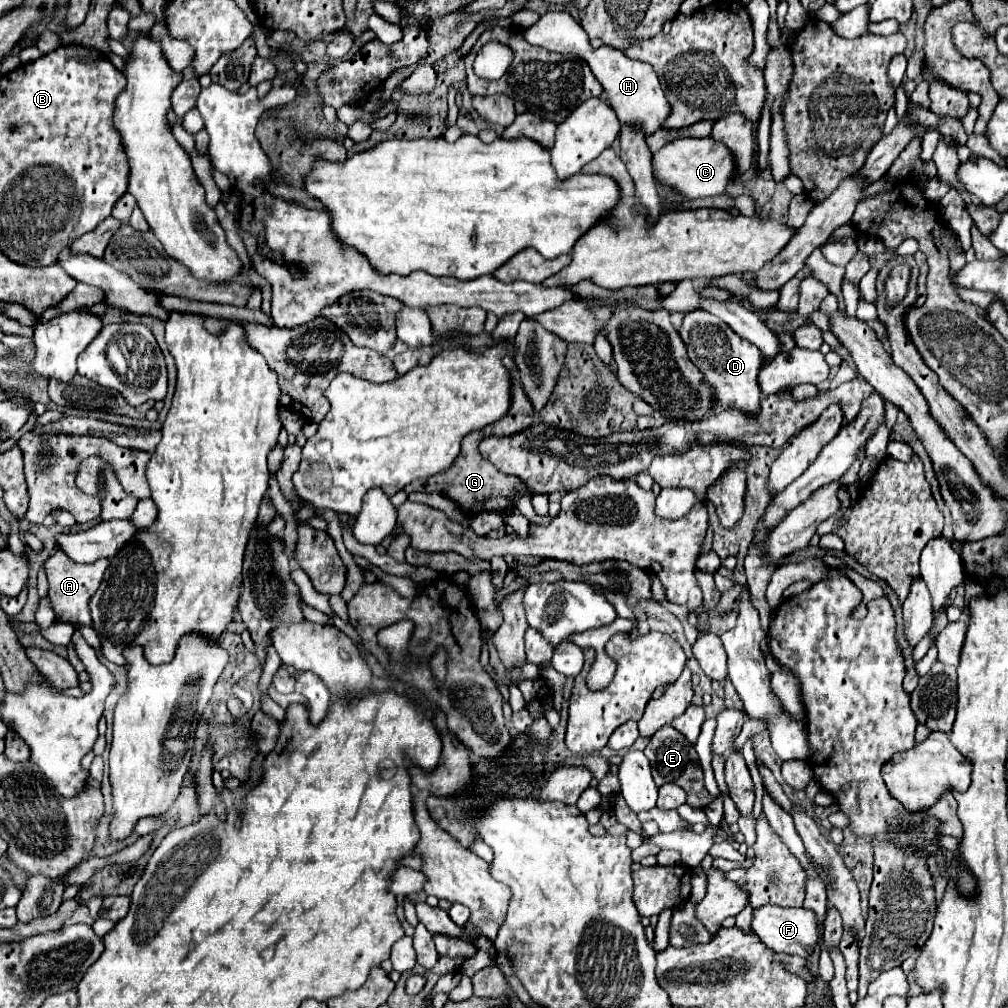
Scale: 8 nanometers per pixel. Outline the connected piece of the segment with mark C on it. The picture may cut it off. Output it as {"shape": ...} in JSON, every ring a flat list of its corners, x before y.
{"shape":[[683,137,667,143,657,153,653,153,653,169,655,169,653,171,655,179,663,187,675,189,687,199,697,199,697,197,711,197,725,193,727,183,733,177,735,163,729,149,723,143,715,141,713,137,703,137,703,139]]}

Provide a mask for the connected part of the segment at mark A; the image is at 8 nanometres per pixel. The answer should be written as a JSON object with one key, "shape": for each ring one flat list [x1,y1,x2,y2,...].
{"shape":[[59,551,45,561,47,579,49,579,49,599,51,599,51,605,53,605,59,621,67,621,75,627,77,625,87,625,87,627,93,625,91,615,89,615,89,599,99,589,107,567,109,567,107,559,101,559,101,561,89,563,89,565,79,565,79,563,71,561,65,553,59,553]]}

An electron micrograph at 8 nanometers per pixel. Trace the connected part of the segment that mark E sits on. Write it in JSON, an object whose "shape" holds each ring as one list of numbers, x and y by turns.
{"shape":[[665,725,661,727,651,739,649,739,649,745,645,747,645,755,647,759,651,761,651,769,653,769,653,779,673,779,679,787,685,789,687,793,687,803,693,805,695,809,703,809,709,801,713,801,713,797,709,799,709,793,703,785,703,769,699,765,699,759,697,759,697,751,695,747,685,741,677,729,673,729,671,725]]}

